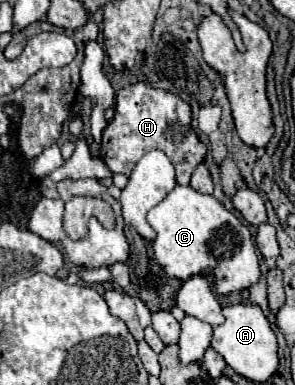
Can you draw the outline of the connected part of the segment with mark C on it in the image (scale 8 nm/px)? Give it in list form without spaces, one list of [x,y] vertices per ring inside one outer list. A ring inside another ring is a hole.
[[[175,186],[173,192],[149,210],[147,222],[157,232],[153,254],[167,276],[183,282],[197,274],[209,276],[217,294],[239,292],[257,284],[261,268],[251,226],[229,212],[215,196],[201,194],[191,186]]]

